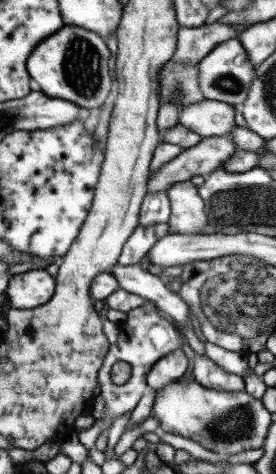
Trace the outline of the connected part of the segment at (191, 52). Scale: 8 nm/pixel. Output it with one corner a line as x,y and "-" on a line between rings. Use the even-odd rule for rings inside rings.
215,22
201,27
179,27
171,60
197,64
217,44
237,38
233,25

